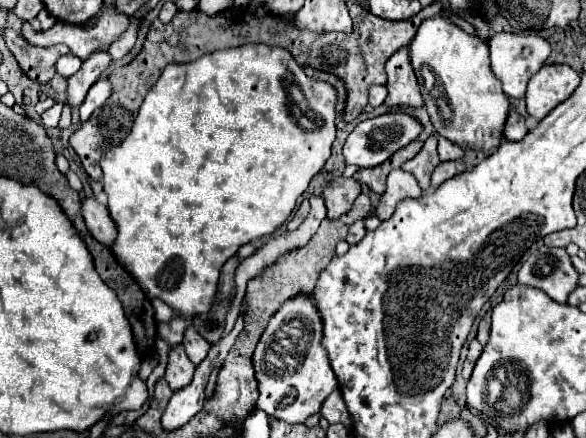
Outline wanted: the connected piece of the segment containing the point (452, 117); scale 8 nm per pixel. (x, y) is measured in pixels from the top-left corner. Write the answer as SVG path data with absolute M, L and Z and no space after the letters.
M427 18L409 44L409 58L421 86L425 108L439 136L459 146L487 152L501 144L509 100L491 70L489 46L485 42L467 34L447 18Z

